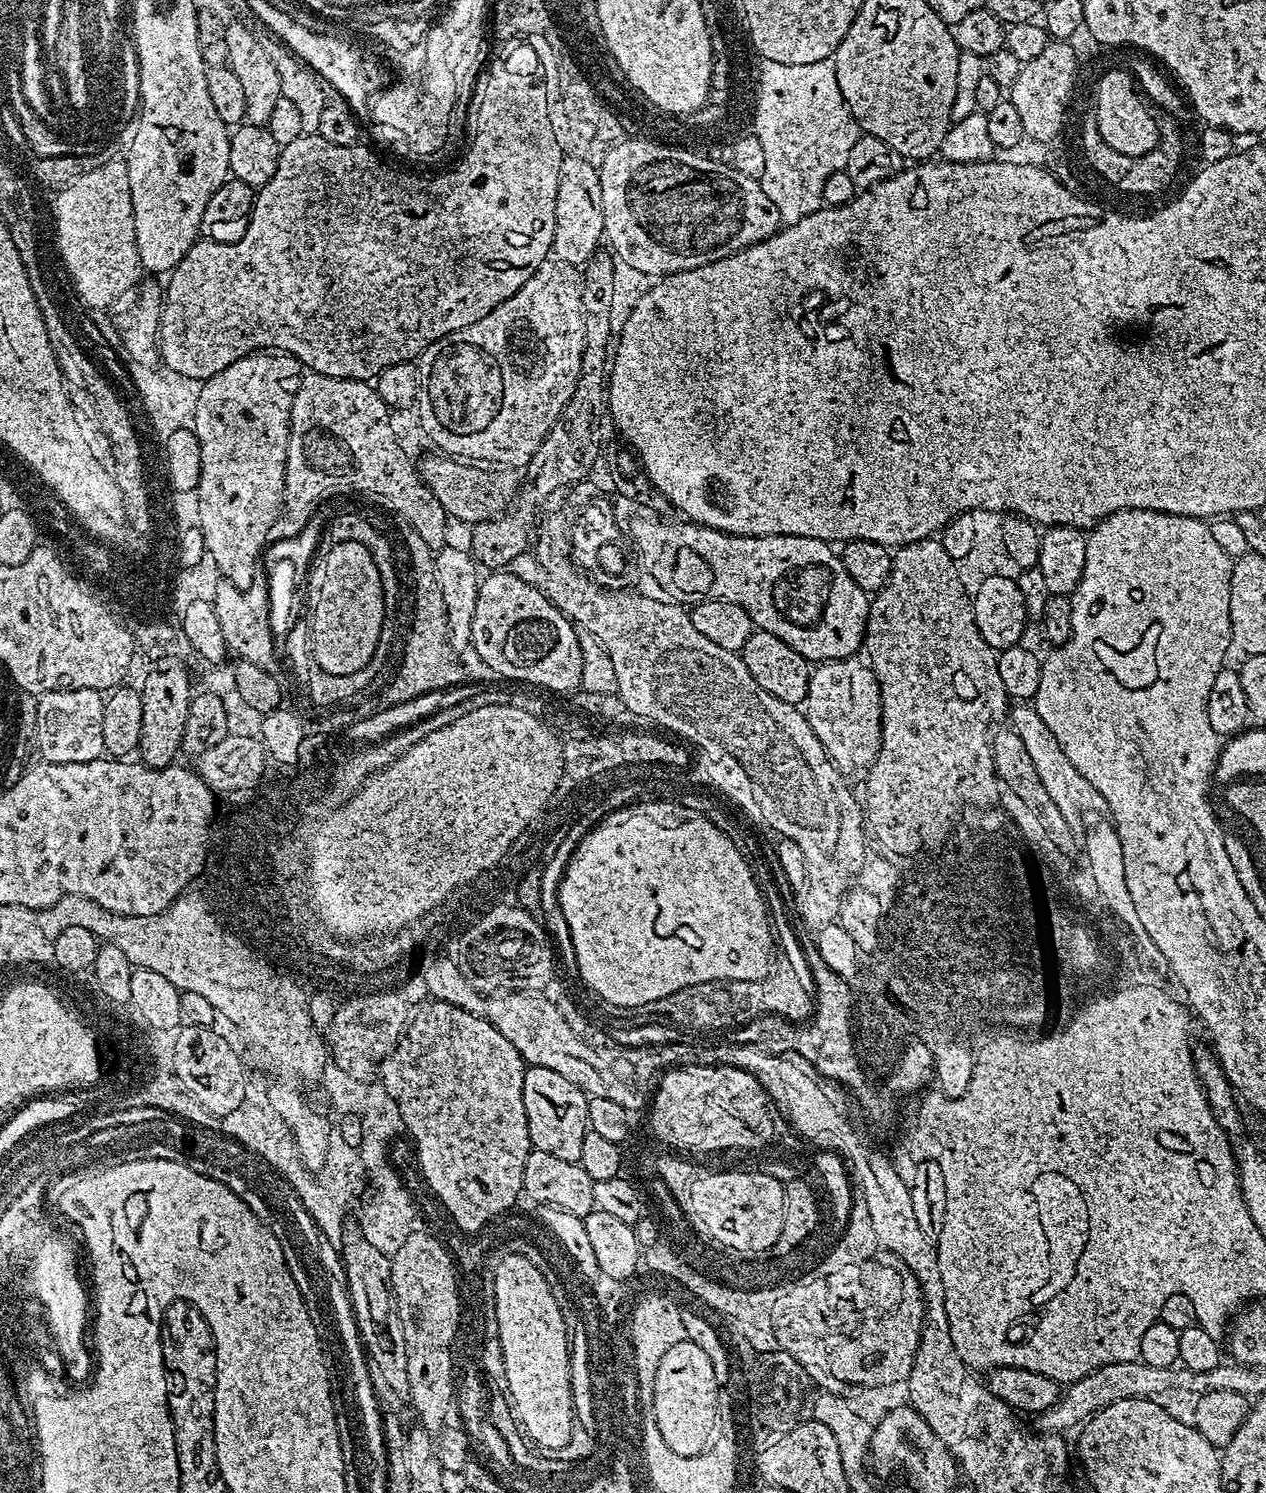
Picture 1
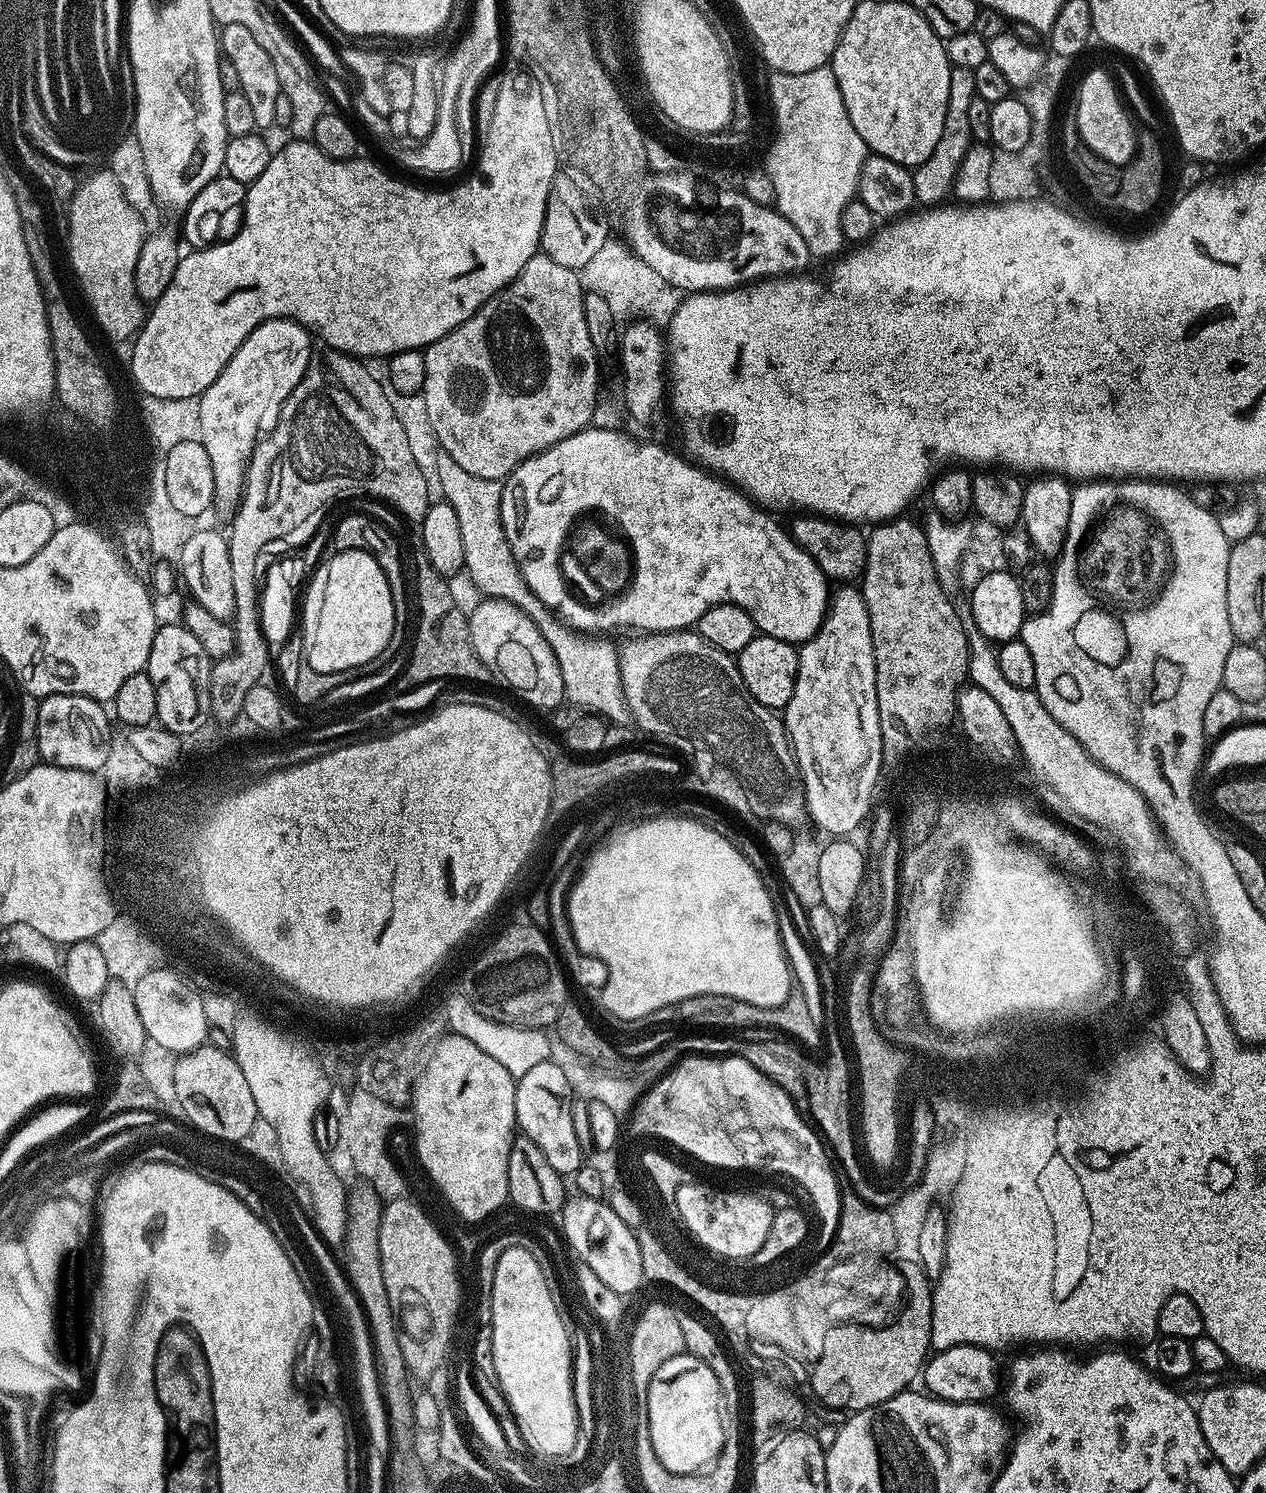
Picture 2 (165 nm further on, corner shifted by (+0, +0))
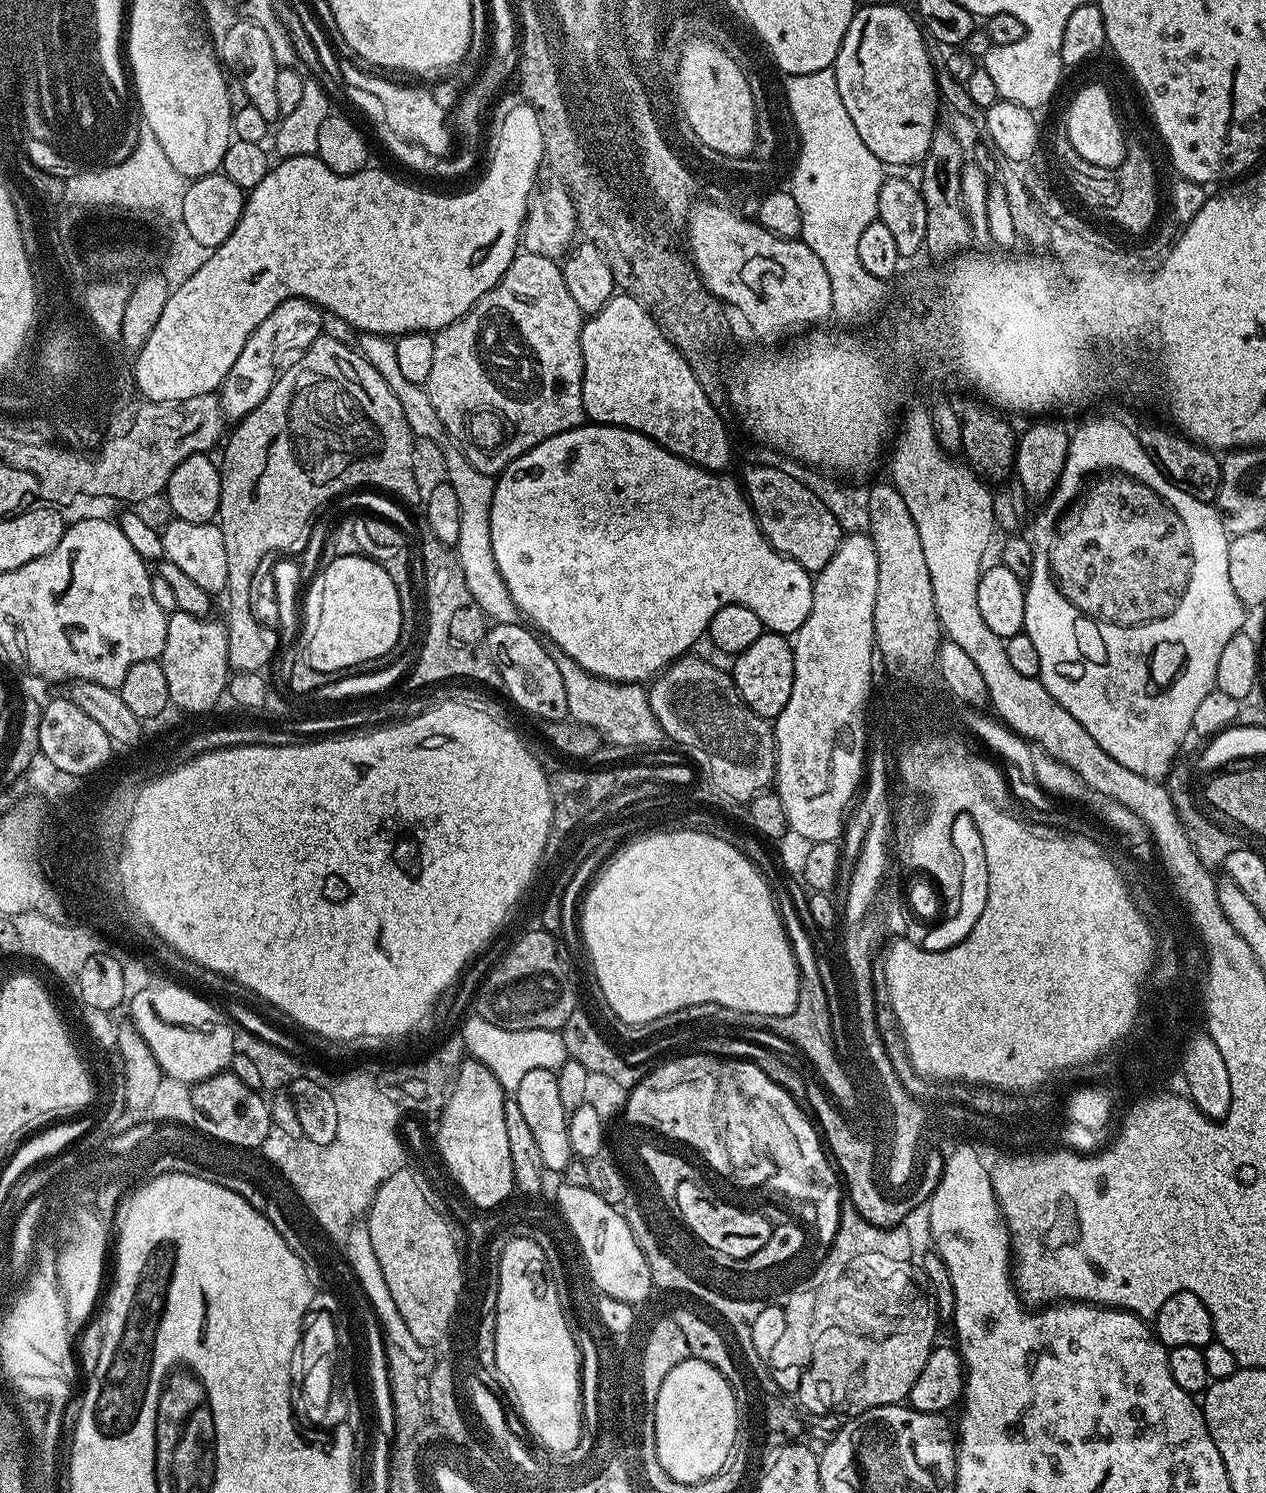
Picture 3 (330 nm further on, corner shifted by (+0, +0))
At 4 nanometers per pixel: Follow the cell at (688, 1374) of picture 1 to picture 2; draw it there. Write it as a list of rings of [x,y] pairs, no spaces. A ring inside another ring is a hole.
[[[681,1354],[658,1367],[648,1392],[649,1430],[654,1454],[666,1470],[695,1474],[707,1469],[720,1455],[726,1439],[721,1403],[713,1370],[696,1356]]]

